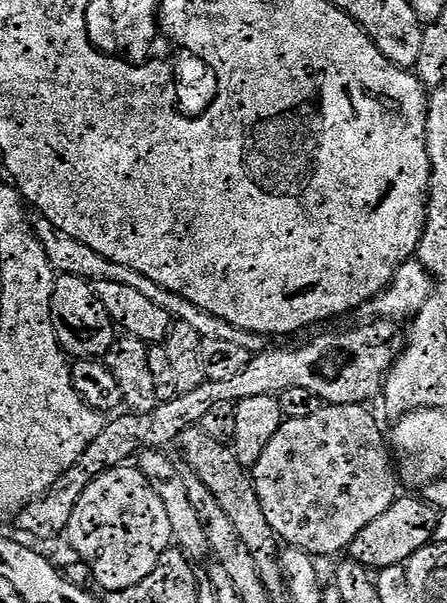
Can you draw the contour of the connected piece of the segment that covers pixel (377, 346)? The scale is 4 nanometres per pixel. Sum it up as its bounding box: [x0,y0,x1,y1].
[21,318,406,538]

